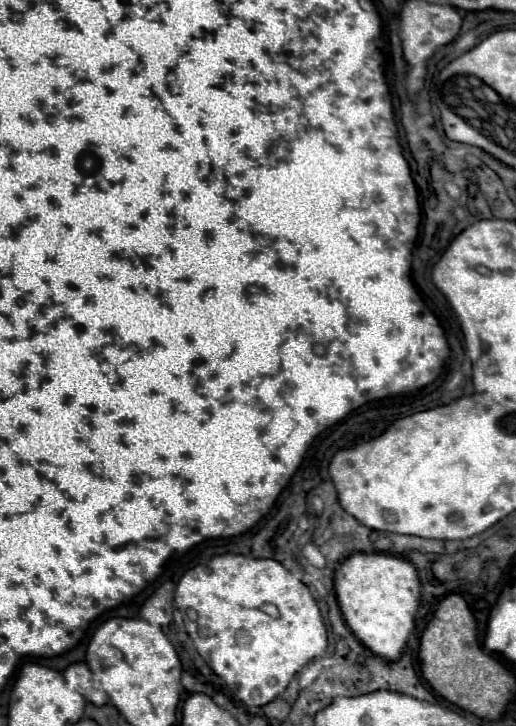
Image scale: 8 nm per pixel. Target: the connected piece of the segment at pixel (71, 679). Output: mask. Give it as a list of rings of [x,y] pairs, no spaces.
[[[76,662],[76,664],[70,664],[66,670],[64,670],[64,680],[68,684],[72,684],[74,688],[78,688],[78,692],[82,692],[82,696],[86,700],[90,700],[92,704],[96,706],[104,706],[108,702],[108,696],[102,692],[102,690],[96,690],[94,688],[94,682],[92,682],[92,672],[88,670],[88,666],[84,662]]]

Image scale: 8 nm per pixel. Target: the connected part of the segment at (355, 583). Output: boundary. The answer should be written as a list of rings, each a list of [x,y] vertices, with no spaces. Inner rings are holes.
[[[352,554],[334,574],[342,616],[360,642],[386,660],[398,660],[414,628],[420,602],[420,580],[414,564],[392,554]]]

